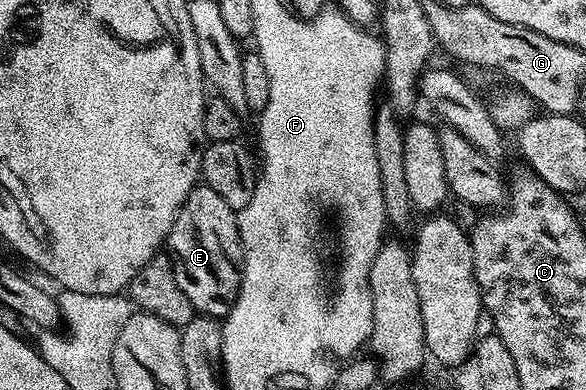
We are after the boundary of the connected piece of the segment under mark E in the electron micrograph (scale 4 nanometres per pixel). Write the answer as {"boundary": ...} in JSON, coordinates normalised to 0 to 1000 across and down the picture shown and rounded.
{"boundary":[[[352,472],[333,474],[294,572],[282,636],[297,677],[300,721],[331,795],[353,813],[384,815],[406,764],[413,723],[415,633],[403,538]]]}

